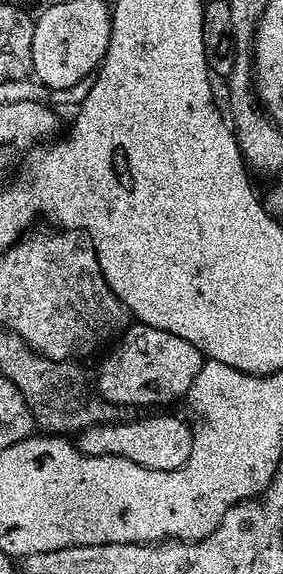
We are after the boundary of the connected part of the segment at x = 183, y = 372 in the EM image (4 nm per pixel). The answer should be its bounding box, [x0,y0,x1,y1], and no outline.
[98,324,206,408]

